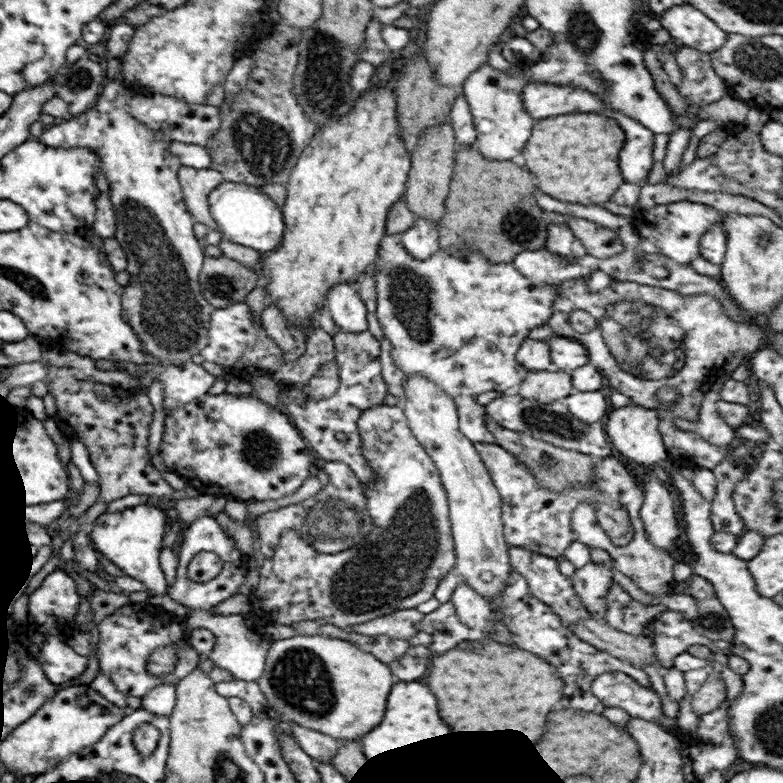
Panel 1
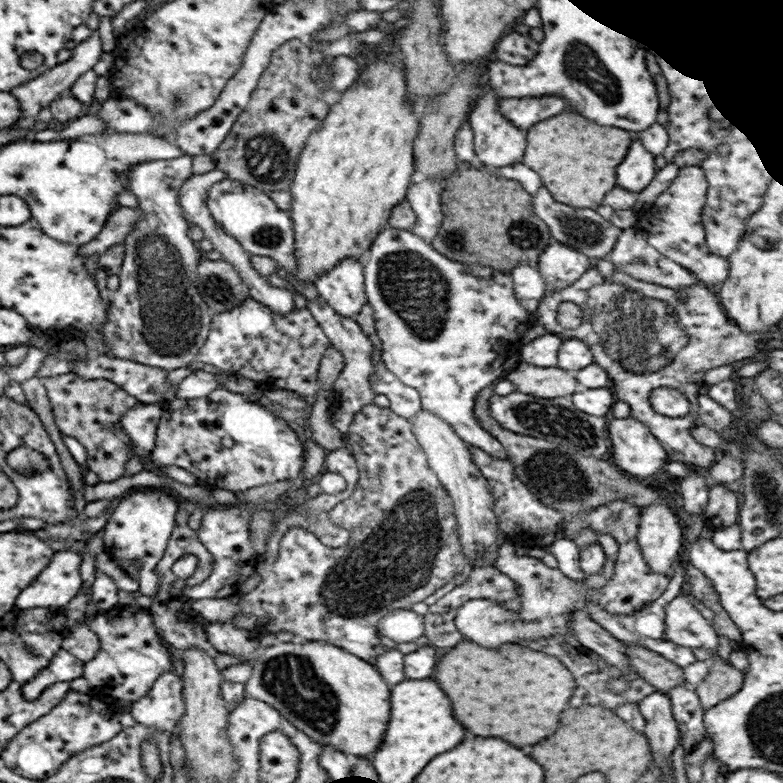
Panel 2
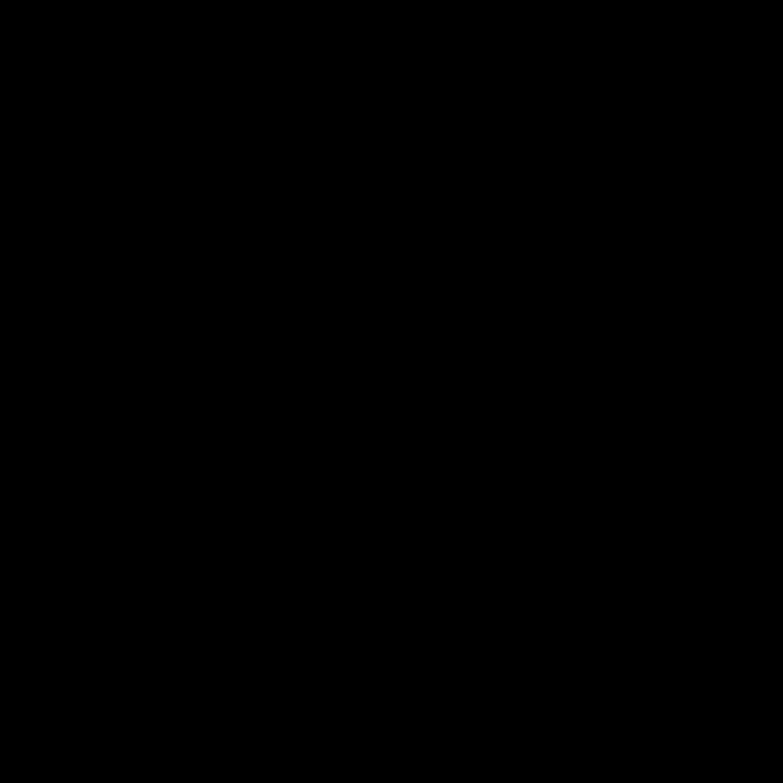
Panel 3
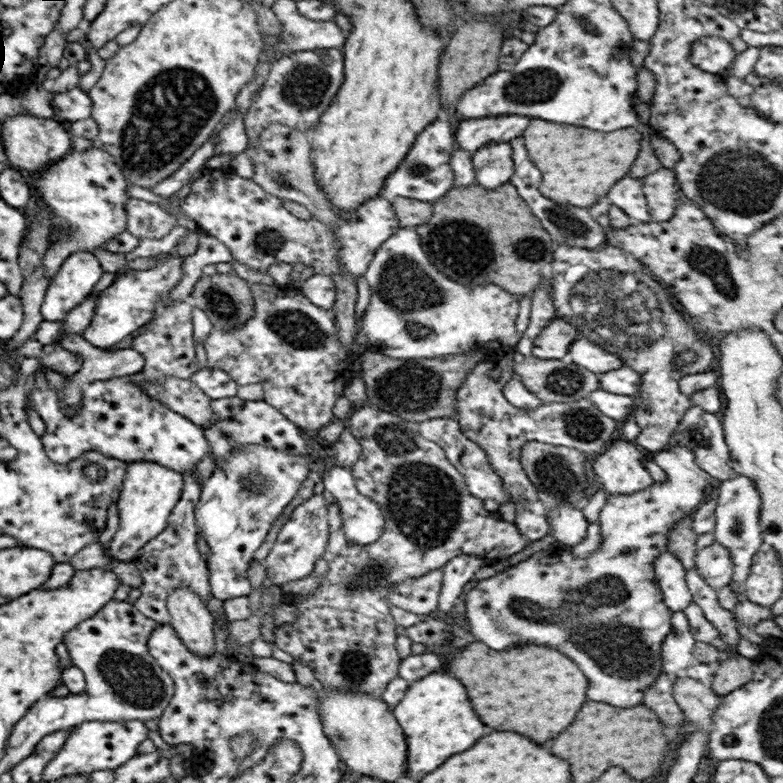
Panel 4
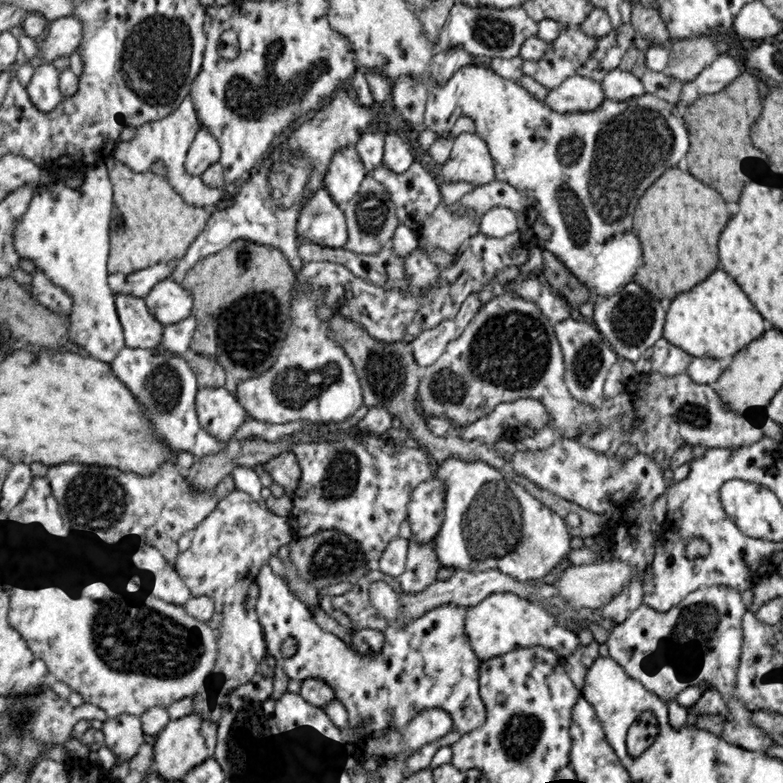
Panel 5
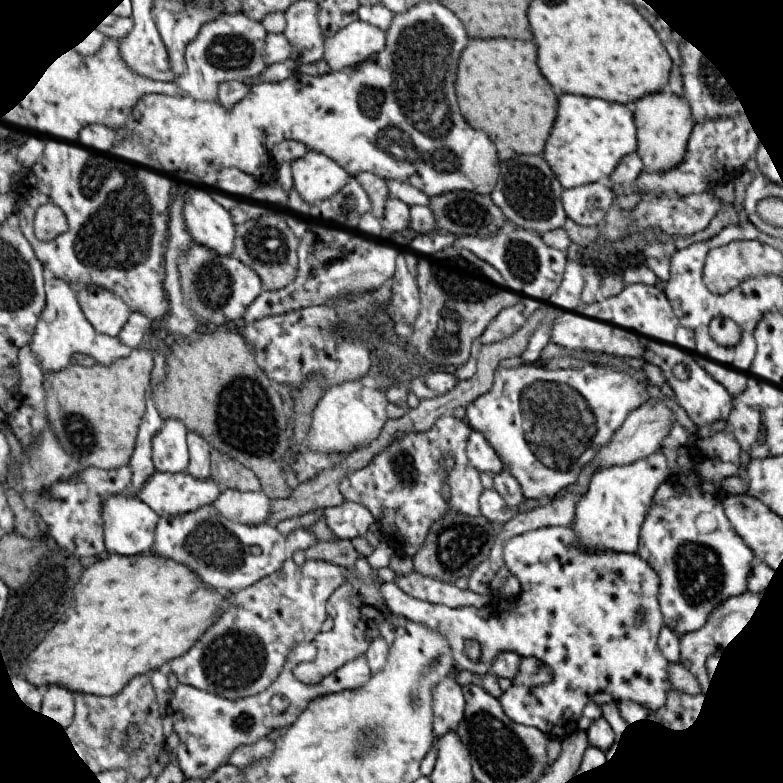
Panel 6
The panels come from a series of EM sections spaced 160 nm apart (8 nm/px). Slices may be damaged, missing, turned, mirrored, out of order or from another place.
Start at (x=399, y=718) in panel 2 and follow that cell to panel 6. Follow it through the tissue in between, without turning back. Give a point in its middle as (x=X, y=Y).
(x=591, y=136)

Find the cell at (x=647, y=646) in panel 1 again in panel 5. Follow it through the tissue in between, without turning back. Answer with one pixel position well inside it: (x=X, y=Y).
(x=689, y=56)

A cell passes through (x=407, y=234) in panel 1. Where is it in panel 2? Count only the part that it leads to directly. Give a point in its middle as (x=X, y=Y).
(x=424, y=201)

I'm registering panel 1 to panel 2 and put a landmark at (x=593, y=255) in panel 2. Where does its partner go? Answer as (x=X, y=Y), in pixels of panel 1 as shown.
(x=593, y=255)

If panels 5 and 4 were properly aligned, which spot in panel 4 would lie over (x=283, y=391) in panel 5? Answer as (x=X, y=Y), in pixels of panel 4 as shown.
(x=399, y=283)

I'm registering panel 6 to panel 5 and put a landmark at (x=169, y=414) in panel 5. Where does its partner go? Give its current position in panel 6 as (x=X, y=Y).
(x=234, y=543)

